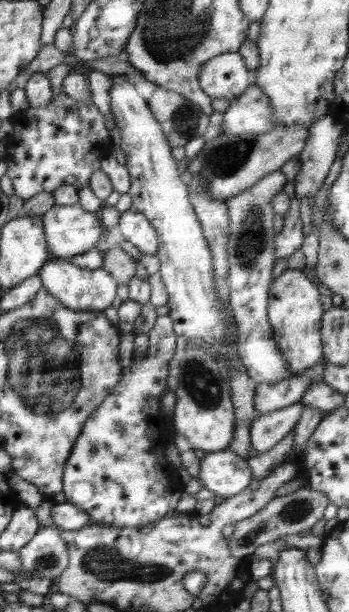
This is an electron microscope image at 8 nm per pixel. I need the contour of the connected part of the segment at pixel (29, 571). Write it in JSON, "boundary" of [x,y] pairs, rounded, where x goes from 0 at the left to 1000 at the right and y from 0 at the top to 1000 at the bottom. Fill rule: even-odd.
{"boundary":[[[129,856],[95,876],[95,881],[86,881],[86,884],[49,902],[52,913],[57,913],[57,936],[52,936],[52,940],[69,943],[69,946],[89,943],[143,949],[169,943],[201,922],[192,891],[192,877],[178,874],[172,863]]]}

